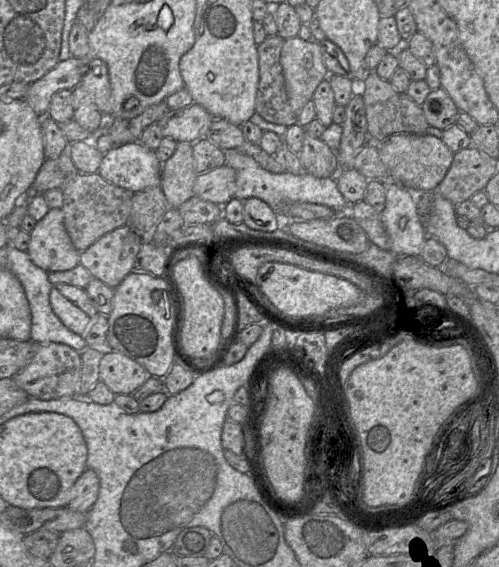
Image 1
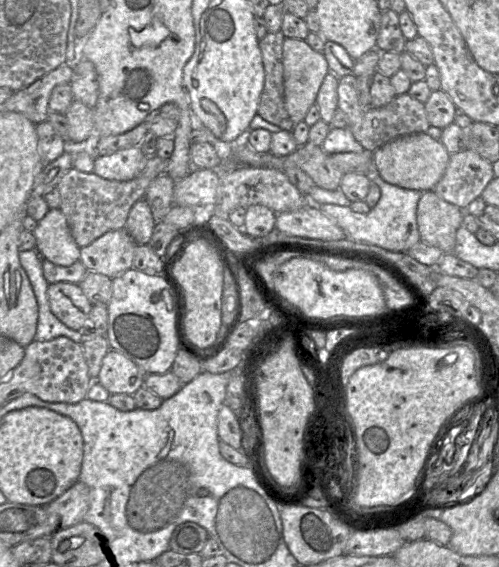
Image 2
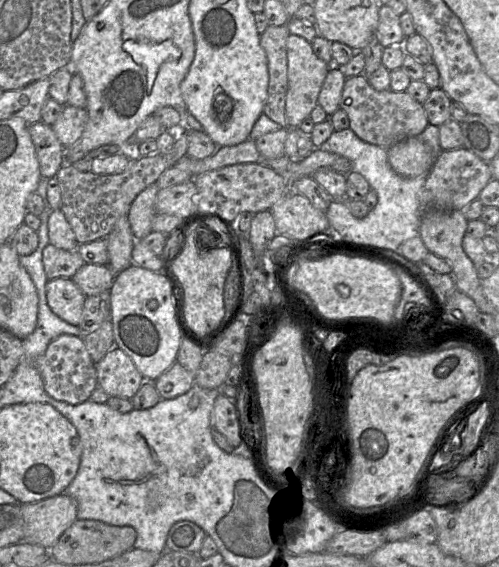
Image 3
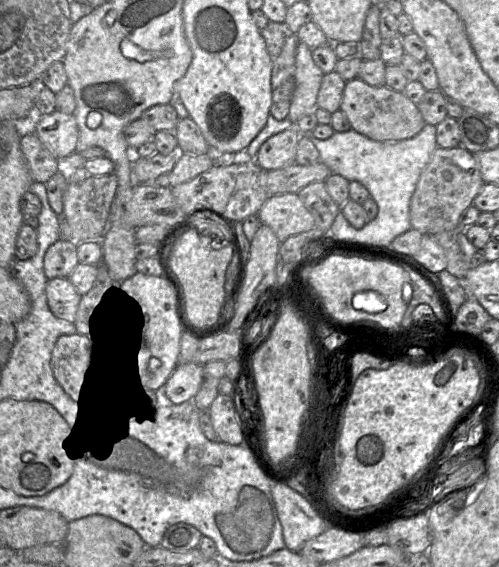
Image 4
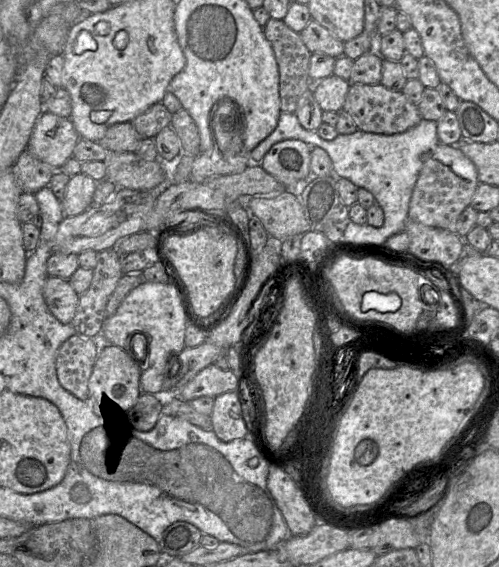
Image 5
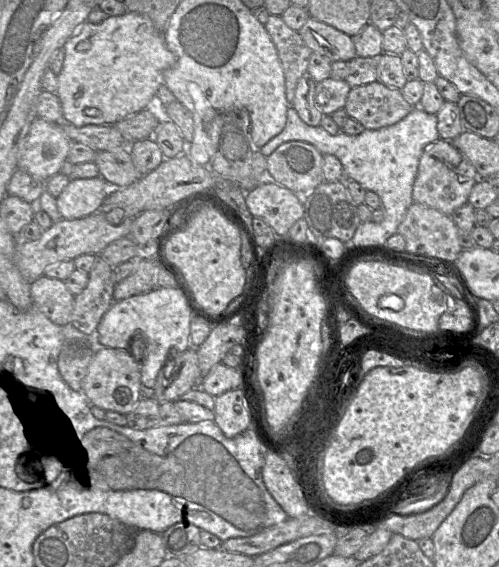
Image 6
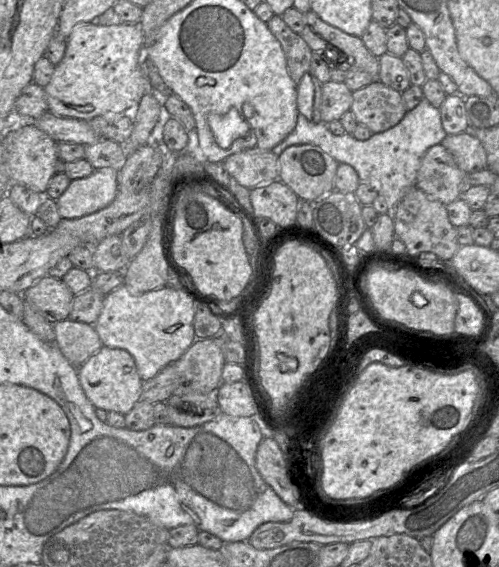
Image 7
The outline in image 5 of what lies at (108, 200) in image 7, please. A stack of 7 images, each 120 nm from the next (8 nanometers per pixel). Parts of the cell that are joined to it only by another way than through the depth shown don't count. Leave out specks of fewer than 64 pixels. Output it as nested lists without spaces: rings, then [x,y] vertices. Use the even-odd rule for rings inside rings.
[[[82,172],[70,177],[61,200],[65,217],[77,216],[91,207],[96,185],[93,178]]]

